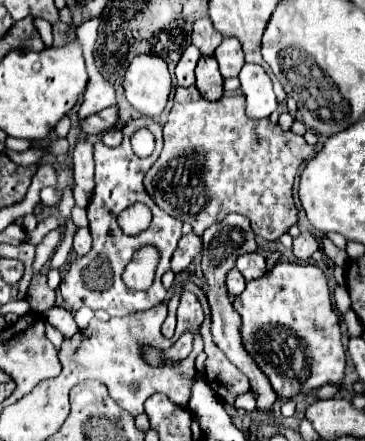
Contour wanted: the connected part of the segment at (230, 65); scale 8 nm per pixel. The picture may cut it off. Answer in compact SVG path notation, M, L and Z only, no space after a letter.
M224 38L220 48L216 50L214 58L220 64L220 72L224 78L232 78L238 76L240 68L244 66L244 54L242 54L242 46L236 38Z

